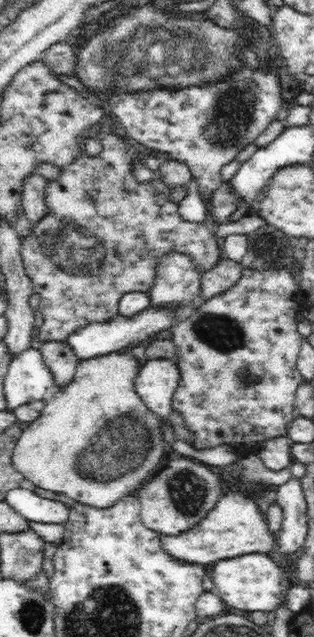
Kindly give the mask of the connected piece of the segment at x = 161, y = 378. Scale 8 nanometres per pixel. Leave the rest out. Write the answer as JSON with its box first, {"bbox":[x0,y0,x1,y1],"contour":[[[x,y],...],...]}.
{"bbox":[134,360,180,418],"contour":[[[147,360],[134,381],[134,388],[156,416],[169,418],[174,409],[172,400],[179,387],[180,376],[180,369],[171,360]]]}

